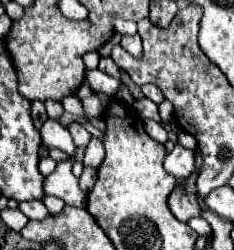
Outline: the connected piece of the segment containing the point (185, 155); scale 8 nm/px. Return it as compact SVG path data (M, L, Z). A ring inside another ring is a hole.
M179 143L165 157L165 171L175 177L177 185L179 183L183 185L195 173L195 169L197 169L197 165L195 165L195 151L189 151L189 149L181 147Z

